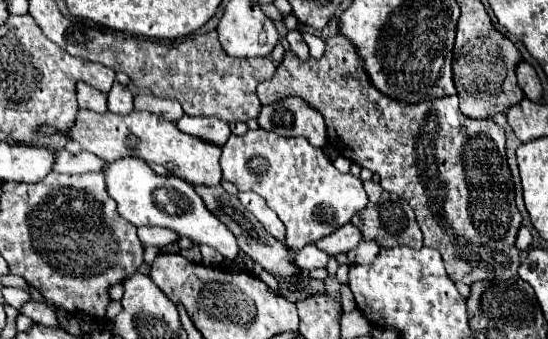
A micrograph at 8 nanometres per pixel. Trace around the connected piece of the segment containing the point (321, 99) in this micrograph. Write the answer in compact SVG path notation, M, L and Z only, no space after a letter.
M344 35L330 37L320 59L310 57L302 61L292 51L286 51L276 75L258 85L262 105L272 105L292 95L302 97L322 113L328 143L340 155L380 175L380 185L386 191L396 193L410 203L416 213L418 227L424 233L424 245L440 251L448 277L454 283L462 281L472 285L478 279L508 279L516 275L520 259L514 241L522 225L522 215L514 201L514 181L504 151L504 127L496 125L492 119L470 119L462 115L456 95L418 105L408 105L384 95L372 85L358 49Z

